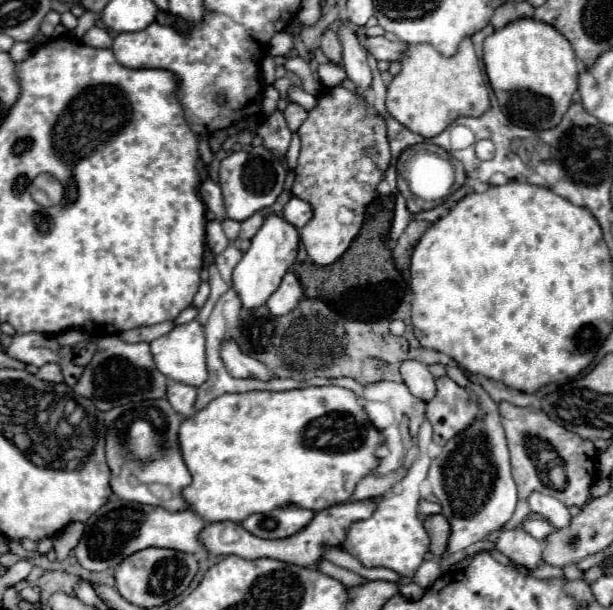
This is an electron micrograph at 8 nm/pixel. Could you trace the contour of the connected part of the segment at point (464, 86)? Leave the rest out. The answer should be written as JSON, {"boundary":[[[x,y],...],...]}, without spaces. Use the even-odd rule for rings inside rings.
{"boundary":[[[463,39],[453,57],[443,57],[431,45],[409,45],[403,69],[387,87],[387,111],[413,133],[429,139],[443,133],[459,117],[481,117],[489,107],[489,87],[479,69],[471,39]]]}

